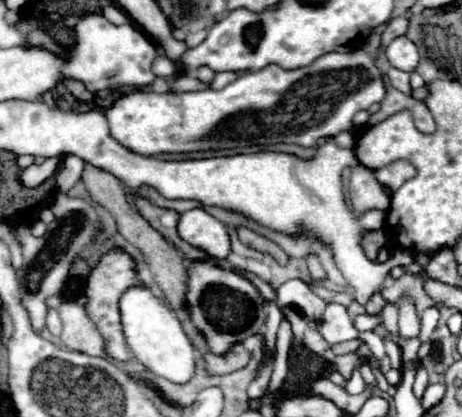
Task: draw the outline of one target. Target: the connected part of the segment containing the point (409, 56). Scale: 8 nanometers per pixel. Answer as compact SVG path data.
M400 36L390 42L390 46L386 48L386 58L394 68L400 68L404 72L414 72L420 62L418 48L406 36Z

